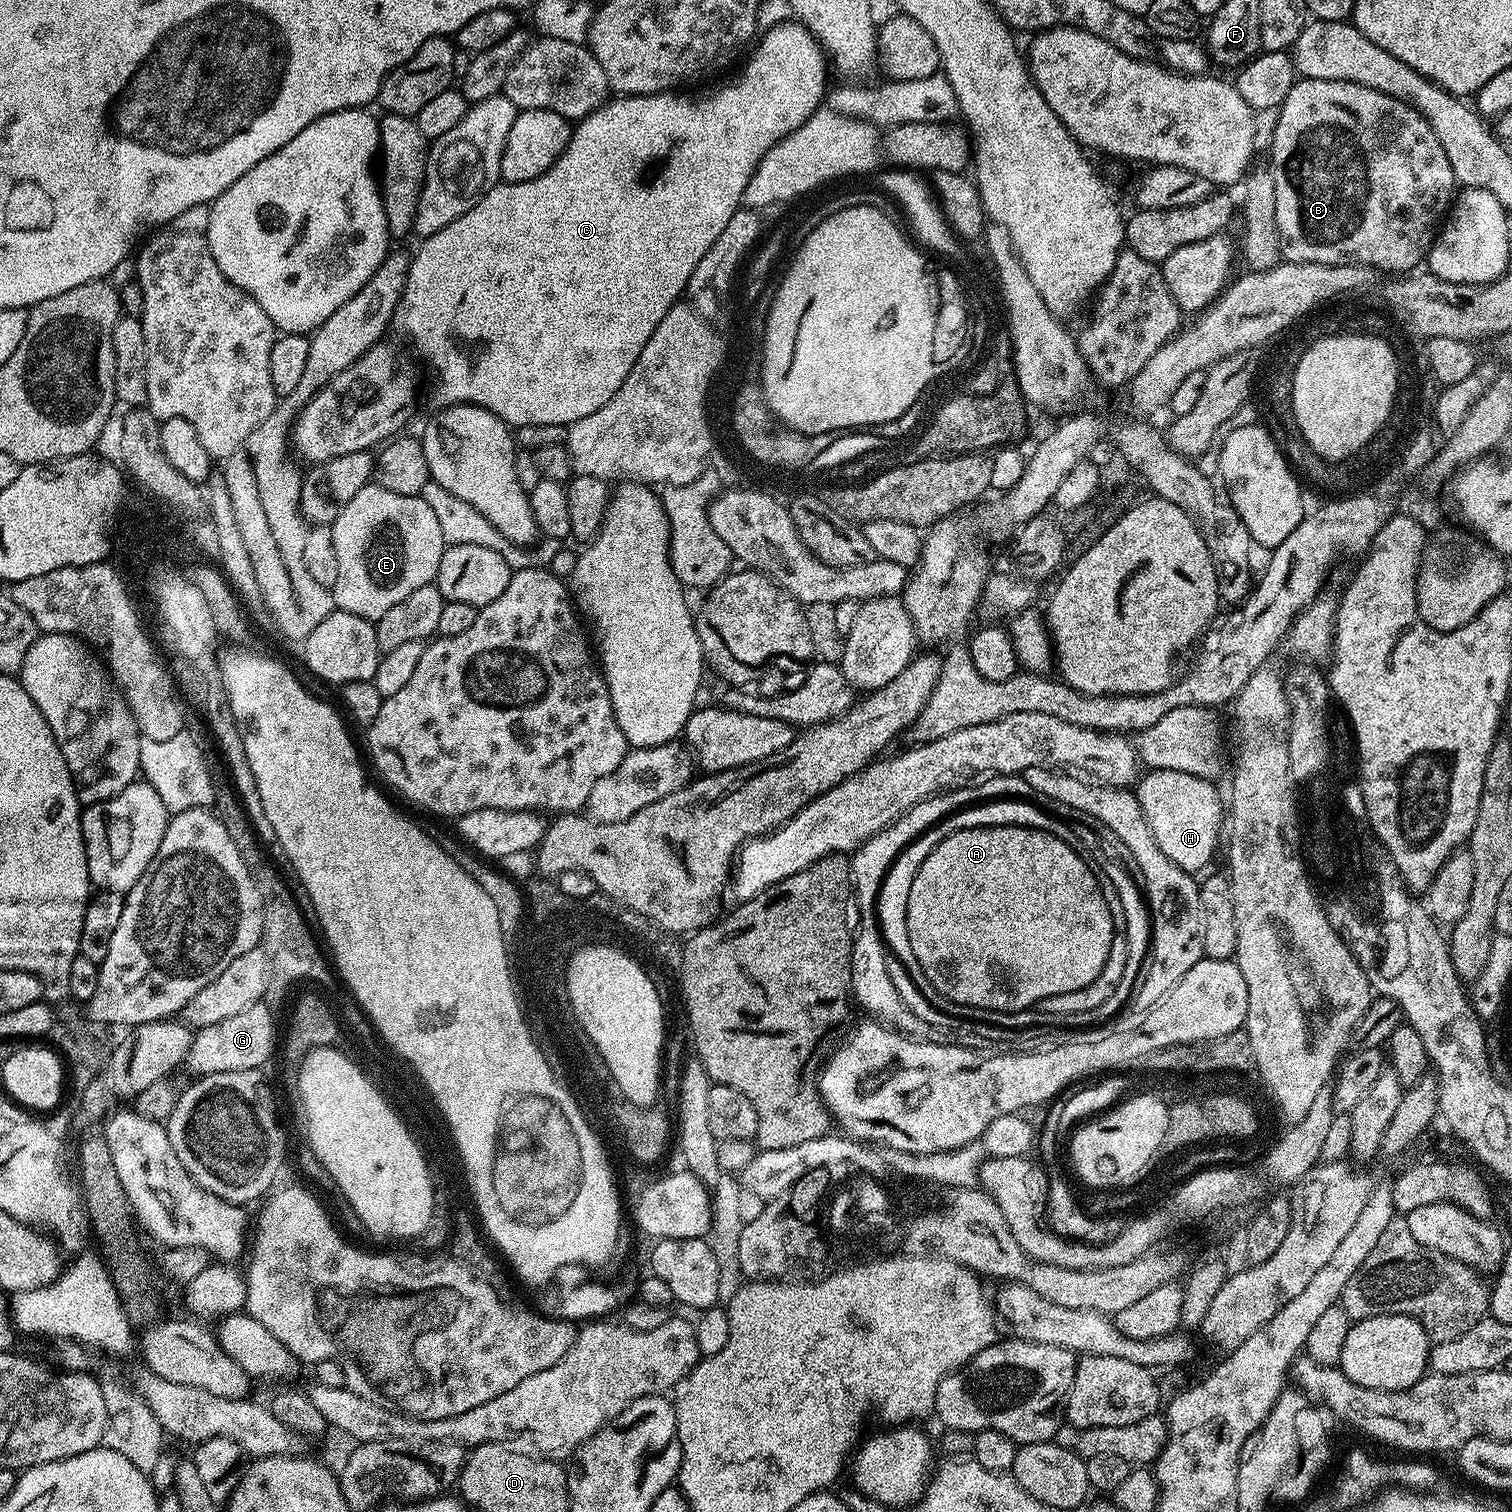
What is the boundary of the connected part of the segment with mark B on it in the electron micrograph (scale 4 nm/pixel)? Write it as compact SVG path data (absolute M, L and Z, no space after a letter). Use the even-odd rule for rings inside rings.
M1303 78L1297 79L1292 85L1290 94L1286 94L1284 103L1278 109L1278 115L1280 117L1276 120L1276 129L1272 132L1270 171L1277 198L1277 230L1280 231L1283 259L1294 264L1363 264L1373 270L1381 268L1382 271L1388 272L1384 274L1408 274L1419 269L1416 267L1425 263L1458 188L1454 170L1450 170L1450 158L1446 158L1446 150L1442 150L1438 134L1434 134L1424 115L1390 94L1358 86L1349 80Z

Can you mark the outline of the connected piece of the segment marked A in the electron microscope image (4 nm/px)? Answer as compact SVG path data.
M1017 824L958 830L938 842L938 846L926 854L926 862L918 866L918 874L914 874L910 899L906 902L906 930L910 930L910 947L914 950L914 958L918 958L922 974L926 974L938 994L955 1004L1001 1014L1032 1010L1054 994L1070 994L1074 990L1082 990L1082 986L1090 986L1090 982L1102 974L1102 966L1106 966L1106 958L1110 954L1110 942L1116 935L1116 927L1110 918L1110 906L1106 906L1106 898L1102 898L1102 886L1098 886L1098 878L1080 853L1054 834Z

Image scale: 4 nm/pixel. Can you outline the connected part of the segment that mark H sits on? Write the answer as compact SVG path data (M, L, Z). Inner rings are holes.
M1151 769L1145 774L1137 781L1134 798L1142 806L1158 848L1184 872L1199 873L1211 860L1224 828L1224 800L1215 788L1217 785L1176 770Z

